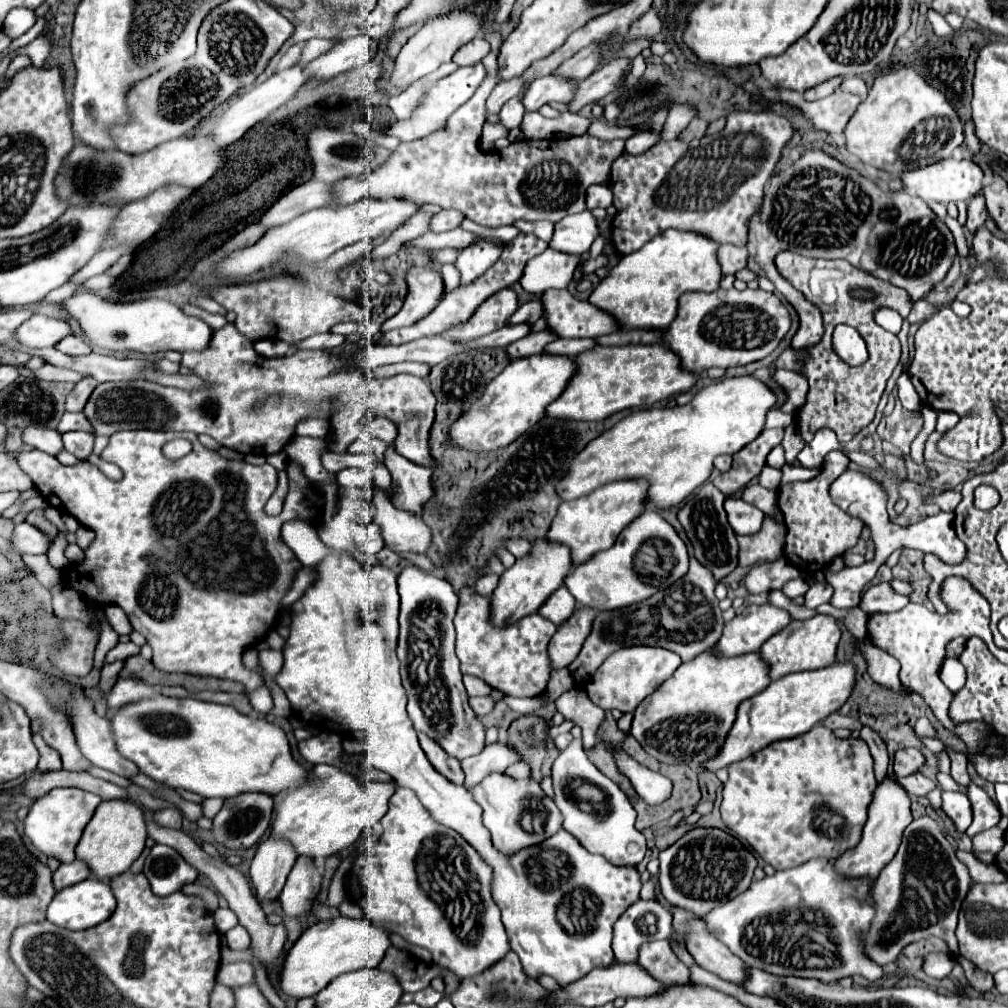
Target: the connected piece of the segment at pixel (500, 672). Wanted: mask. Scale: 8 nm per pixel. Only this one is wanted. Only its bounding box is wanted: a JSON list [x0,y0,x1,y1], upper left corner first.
[454,589,558,697]

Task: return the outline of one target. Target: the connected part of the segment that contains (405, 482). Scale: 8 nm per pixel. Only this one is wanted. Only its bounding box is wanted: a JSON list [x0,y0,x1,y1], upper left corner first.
[384,447,434,517]

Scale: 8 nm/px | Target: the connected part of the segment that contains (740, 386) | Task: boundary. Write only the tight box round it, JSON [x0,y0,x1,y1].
[556,377,776,509]

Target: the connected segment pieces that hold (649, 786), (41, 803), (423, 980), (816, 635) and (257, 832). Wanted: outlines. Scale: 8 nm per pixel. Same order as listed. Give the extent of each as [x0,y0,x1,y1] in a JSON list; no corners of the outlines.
[[610,747,672,805],[24,787,102,863],[378,947,460,995],[758,615,840,679],[212,795,272,849]]

